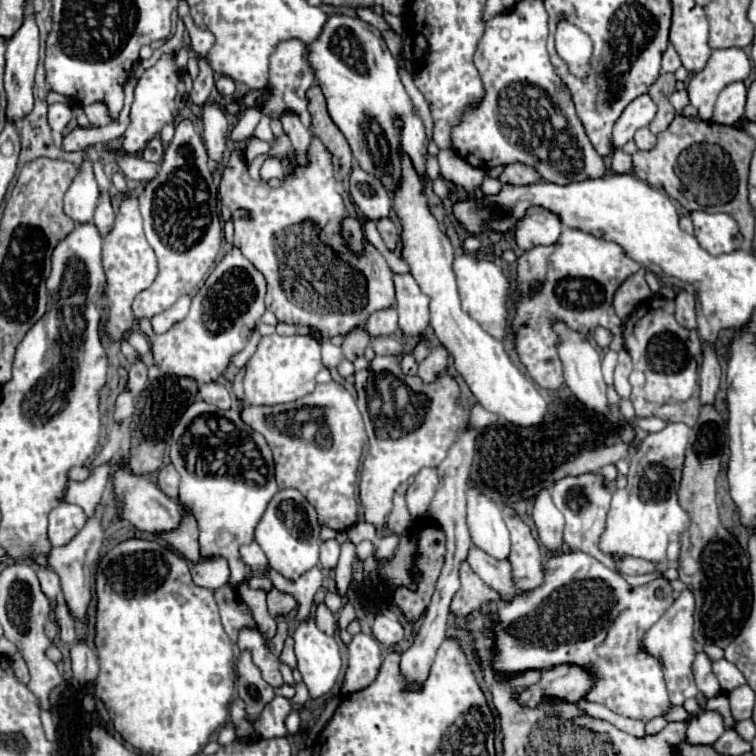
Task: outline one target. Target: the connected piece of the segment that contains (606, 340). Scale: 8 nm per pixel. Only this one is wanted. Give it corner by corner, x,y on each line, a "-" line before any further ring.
597,327
595,331
593,331
593,339
595,339
595,343
599,345
599,347
603,347
603,349
607,349
609,347
609,343
611,343
611,331
609,329
605,329
605,327

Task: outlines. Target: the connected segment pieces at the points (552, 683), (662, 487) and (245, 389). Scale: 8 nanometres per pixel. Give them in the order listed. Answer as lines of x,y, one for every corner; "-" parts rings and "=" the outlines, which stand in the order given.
559,665
551,671
541,673
539,683
531,687
531,691
523,691
519,695
519,703
523,707
535,707
543,695
551,695
551,699
567,699
567,703
577,703
585,699
585,693
593,687
593,677
575,665
=
669,423
663,431
647,435
631,457
629,483
625,489
613,493
611,509
607,515
607,529
601,537
601,551
611,555
635,555
655,563
657,571
667,569
667,545
669,537
681,535
687,529
689,515
677,501
681,469
685,461
685,449
689,439
689,427
685,423
=
277,333
261,337
255,355
243,367
243,379
233,383
233,393
243,405
279,405
291,403
315,389
315,375
323,367
319,341
307,337
281,337

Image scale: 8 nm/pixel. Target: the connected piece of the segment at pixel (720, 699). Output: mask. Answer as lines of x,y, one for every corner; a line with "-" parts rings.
719,693
719,695
711,697
711,699
707,699
707,703
705,703
705,709
719,711
719,713
723,715
723,719
725,719
725,725
727,725
727,729
731,729
731,727
735,725
735,719
731,717
731,711
729,711
729,699
727,699
727,695
725,695
725,693

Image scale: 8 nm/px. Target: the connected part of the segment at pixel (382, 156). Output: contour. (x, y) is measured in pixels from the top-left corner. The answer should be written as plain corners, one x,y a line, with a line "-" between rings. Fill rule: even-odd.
341,15
341,21
327,21
319,39
309,45
309,63
315,69
319,87
327,99
329,115
349,141
353,157
357,159
359,167
369,175
375,175
375,179
379,179
383,187
389,193
393,193
395,187
399,187
401,183
401,155
409,155
415,171
419,171
419,177
427,181
425,159
427,159
429,139
425,135
423,121
417,115
411,97
407,95
405,87
401,85
401,79
397,77
397,61
389,53
381,33
373,25
361,19
351,19
347,15
-
397,119
403,123
403,127
395,125

